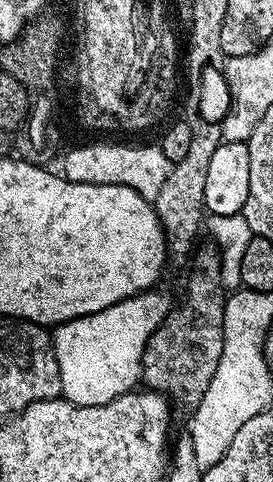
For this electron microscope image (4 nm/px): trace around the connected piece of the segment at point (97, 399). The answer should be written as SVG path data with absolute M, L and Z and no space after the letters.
M149 290L119 300L117 304L106 310L98 310L98 314L74 318L65 324L55 325L52 332L52 345L58 358L63 399L78 406L102 406L106 402L117 400L122 394L133 391L142 380L140 367L148 340L154 334L154 330L158 330L161 322L168 317L173 307L173 301L168 301L160 290Z

